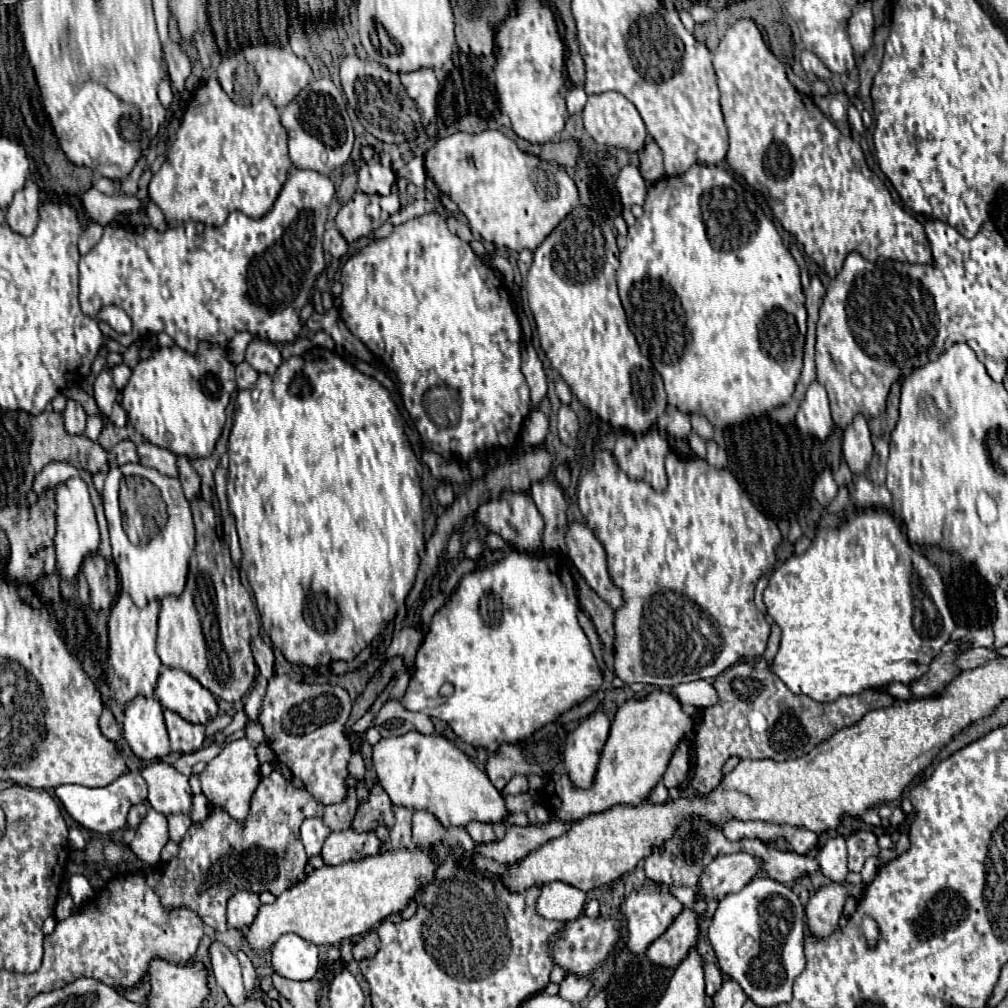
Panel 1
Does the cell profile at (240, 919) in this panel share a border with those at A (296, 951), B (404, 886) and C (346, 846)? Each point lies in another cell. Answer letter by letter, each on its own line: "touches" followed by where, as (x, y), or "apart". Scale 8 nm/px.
A: apart
B: touches (254, 918)
C: apart

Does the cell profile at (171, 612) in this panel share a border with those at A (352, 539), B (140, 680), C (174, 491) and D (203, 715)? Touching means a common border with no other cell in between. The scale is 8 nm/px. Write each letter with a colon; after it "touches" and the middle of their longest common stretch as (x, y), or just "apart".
A: touches (255, 607)
B: touches (156, 636)
C: touches (185, 582)
D: touches (196, 680)

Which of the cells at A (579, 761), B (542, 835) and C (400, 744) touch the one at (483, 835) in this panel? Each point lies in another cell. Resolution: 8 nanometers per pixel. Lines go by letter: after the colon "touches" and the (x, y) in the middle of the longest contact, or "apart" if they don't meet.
A: apart
B: touches (495, 840)
C: touches (485, 822)

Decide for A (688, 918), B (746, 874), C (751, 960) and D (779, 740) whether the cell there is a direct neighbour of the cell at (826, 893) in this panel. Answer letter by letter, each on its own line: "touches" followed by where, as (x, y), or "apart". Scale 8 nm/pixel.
A: apart
B: apart
C: touches (805, 917)
D: apart

